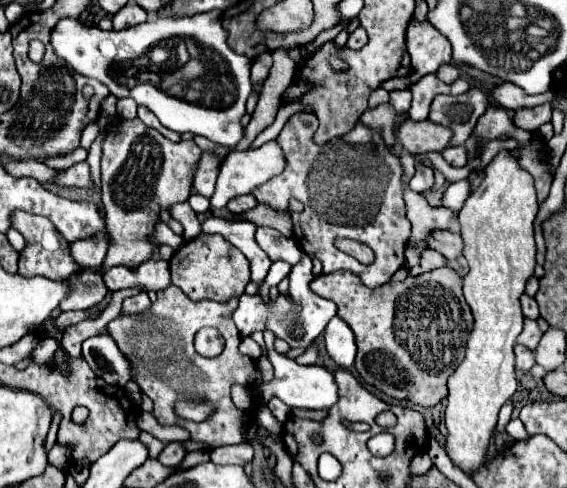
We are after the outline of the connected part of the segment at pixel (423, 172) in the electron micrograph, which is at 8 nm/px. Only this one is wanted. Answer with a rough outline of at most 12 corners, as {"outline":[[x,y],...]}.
{"outline":[[417,164],[409,180],[413,192],[425,194],[433,188],[433,170]]}

